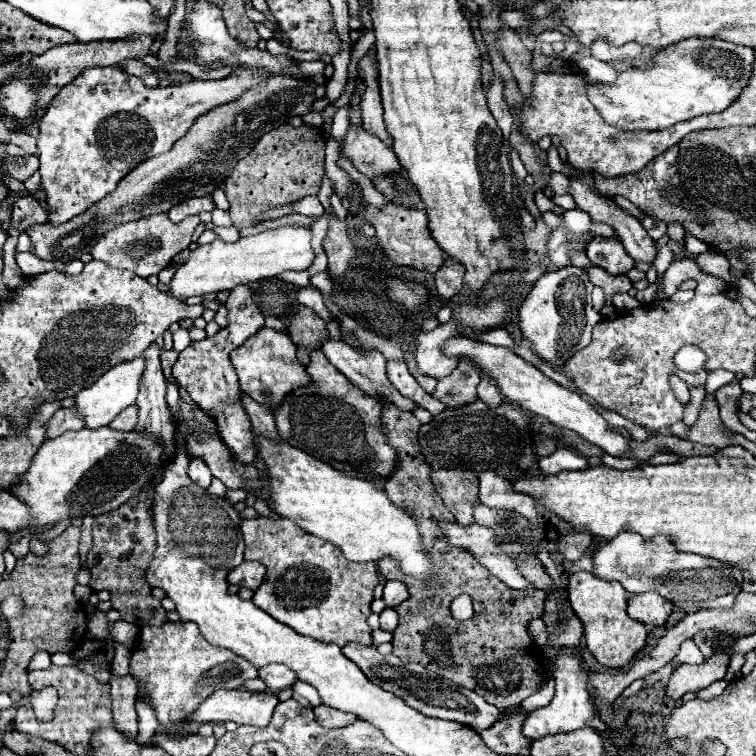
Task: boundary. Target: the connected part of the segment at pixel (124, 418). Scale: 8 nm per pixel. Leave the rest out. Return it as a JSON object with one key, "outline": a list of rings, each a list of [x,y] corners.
{"outline":[[[132,404],[128,406],[124,412],[120,412],[114,420],[112,420],[112,428],[116,430],[134,430],[138,424],[138,406]]]}

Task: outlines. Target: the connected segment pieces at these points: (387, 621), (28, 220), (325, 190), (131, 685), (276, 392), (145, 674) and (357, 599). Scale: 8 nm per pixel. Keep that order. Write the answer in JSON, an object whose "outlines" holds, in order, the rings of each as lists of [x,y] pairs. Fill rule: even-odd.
{"outlines":[[[[387,607],[379,616],[381,629],[393,632],[398,626],[399,616],[393,608]]],[[[26,196],[26,198],[20,198],[14,206],[12,206],[12,218],[10,218],[10,238],[8,240],[10,244],[14,242],[16,236],[12,234],[20,234],[24,232],[28,226],[34,226],[34,224],[44,224],[48,222],[48,212],[40,206],[40,202],[34,198],[34,196]]],[[[324,176],[324,178],[322,178],[322,188],[320,188],[320,192],[318,192],[318,198],[320,198],[320,202],[322,202],[322,206],[324,206],[326,210],[330,210],[330,196],[332,196],[332,182]]],[[[130,674],[110,676],[110,686],[112,686],[112,712],[114,712],[114,722],[116,730],[120,730],[128,740],[134,740],[138,734],[138,720],[136,720],[136,682]]],[[[260,328],[254,336],[250,336],[242,346],[232,350],[230,354],[232,366],[236,368],[240,388],[244,394],[254,398],[256,402],[268,406],[270,410],[278,408],[278,404],[284,400],[288,392],[292,392],[298,386],[306,386],[310,376],[306,374],[304,366],[296,358],[296,344],[288,338],[284,332],[276,332],[272,328]]],[[[166,622],[162,626],[140,626],[140,644],[132,654],[130,674],[146,682],[158,722],[178,724],[184,720],[184,712],[192,712],[214,690],[242,688],[246,680],[258,676],[258,670],[232,650],[212,646],[194,622]]],[[[290,518],[242,520],[240,530],[246,542],[244,558],[266,566],[266,578],[252,596],[258,608],[298,634],[326,644],[338,644],[342,648],[348,642],[372,642],[372,630],[366,618],[374,600],[374,586],[380,582],[376,564],[348,562],[338,546],[300,530]]]]}

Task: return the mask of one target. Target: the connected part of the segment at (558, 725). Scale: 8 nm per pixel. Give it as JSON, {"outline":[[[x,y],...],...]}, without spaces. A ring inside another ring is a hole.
{"outline":[[[554,656],[554,662],[556,662],[556,670],[554,670],[556,694],[554,694],[552,702],[548,706],[544,706],[544,708],[532,710],[522,722],[522,734],[528,740],[532,740],[532,742],[540,740],[544,736],[586,728],[588,722],[594,720],[594,716],[596,716],[594,704],[590,702],[590,696],[586,692],[586,678],[588,678],[588,674],[582,670],[580,660],[576,656]]]}

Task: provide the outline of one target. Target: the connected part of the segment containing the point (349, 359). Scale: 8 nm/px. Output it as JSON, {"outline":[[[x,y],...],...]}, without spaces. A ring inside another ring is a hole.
{"outline":[[[326,338],[322,352],[350,382],[354,382],[366,394],[384,396],[398,408],[408,412],[412,412],[412,408],[416,406],[402,394],[398,394],[398,390],[392,390],[392,384],[386,376],[386,358],[378,350],[360,352],[344,340]]]}

